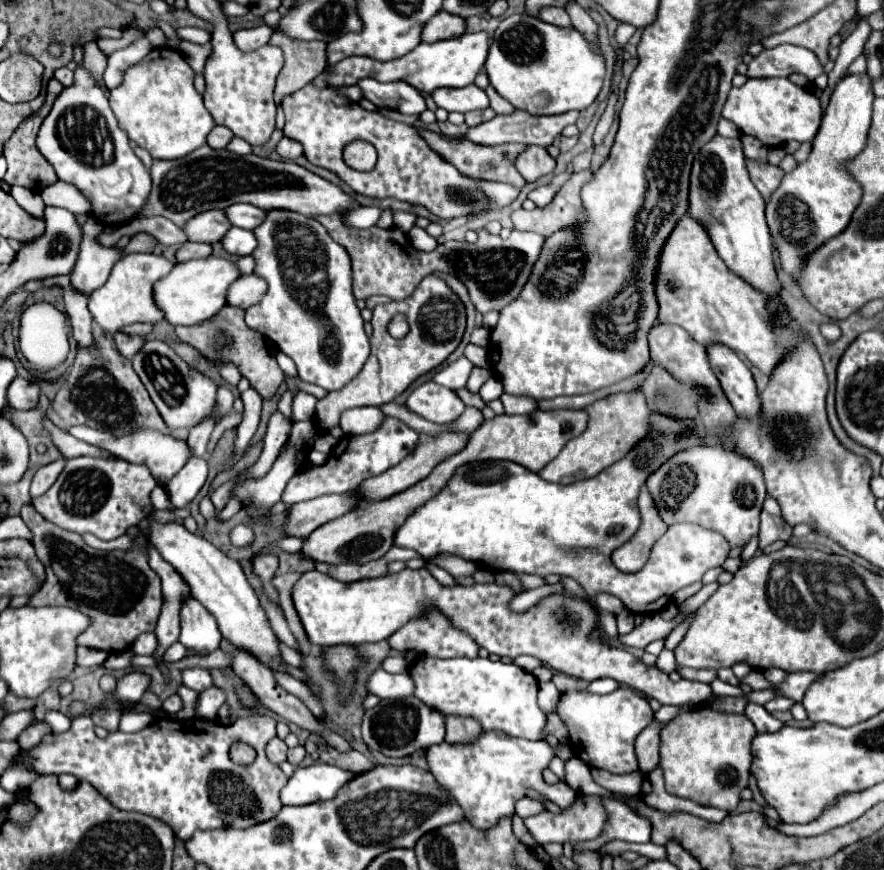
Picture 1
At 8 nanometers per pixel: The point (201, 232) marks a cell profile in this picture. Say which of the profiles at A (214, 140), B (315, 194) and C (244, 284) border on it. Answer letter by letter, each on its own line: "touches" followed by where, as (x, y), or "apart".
A: apart
B: touches (200, 212)
C: apart

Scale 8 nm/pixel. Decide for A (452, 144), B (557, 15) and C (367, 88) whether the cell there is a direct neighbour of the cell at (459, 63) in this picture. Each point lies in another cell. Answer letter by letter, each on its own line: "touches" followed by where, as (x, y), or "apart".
A: apart
B: apart
C: touches (390, 81)

